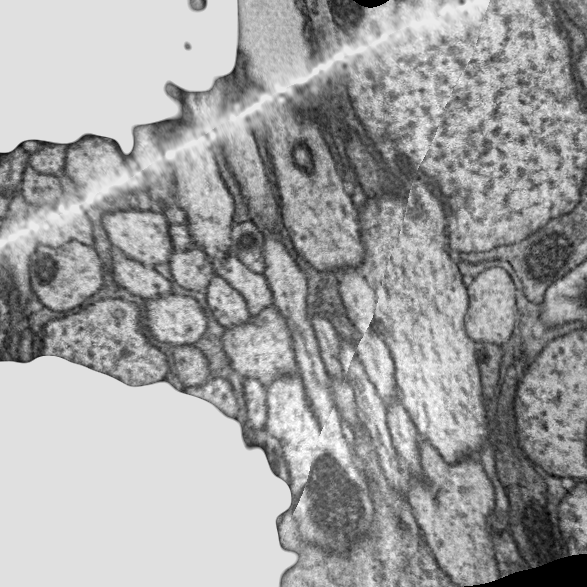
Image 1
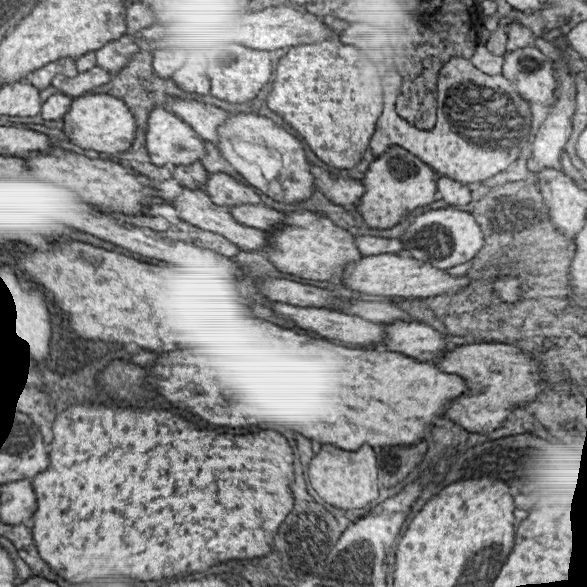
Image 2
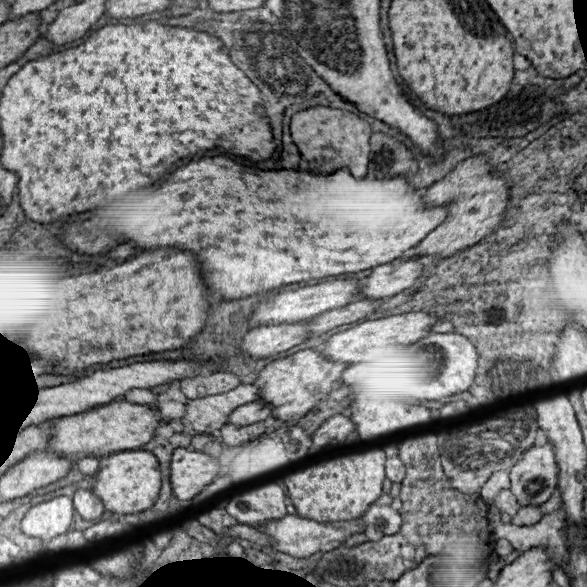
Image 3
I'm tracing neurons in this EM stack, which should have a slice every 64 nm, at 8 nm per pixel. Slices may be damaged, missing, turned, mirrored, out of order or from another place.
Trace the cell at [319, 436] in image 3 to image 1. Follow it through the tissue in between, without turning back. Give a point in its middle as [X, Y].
[190, 365]

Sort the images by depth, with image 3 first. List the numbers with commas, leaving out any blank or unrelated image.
3, 2, 1

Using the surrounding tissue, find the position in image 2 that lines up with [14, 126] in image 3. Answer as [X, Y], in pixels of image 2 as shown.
[44, 515]

